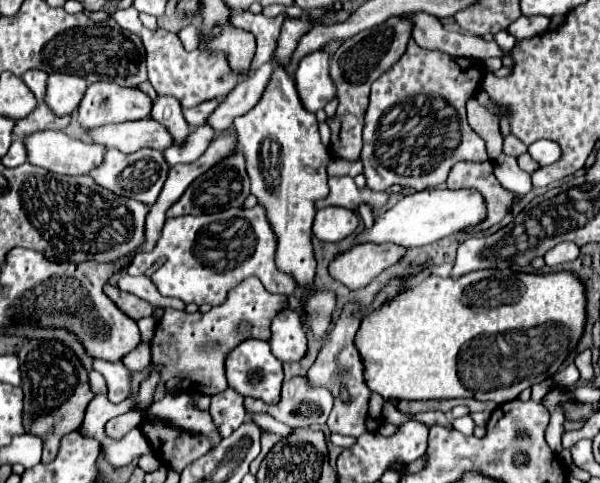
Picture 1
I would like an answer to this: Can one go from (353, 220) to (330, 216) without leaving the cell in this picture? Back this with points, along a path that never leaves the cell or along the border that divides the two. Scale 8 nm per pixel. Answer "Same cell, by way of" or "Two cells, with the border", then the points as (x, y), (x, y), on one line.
Same cell, by way of (351, 227), (341, 223)

